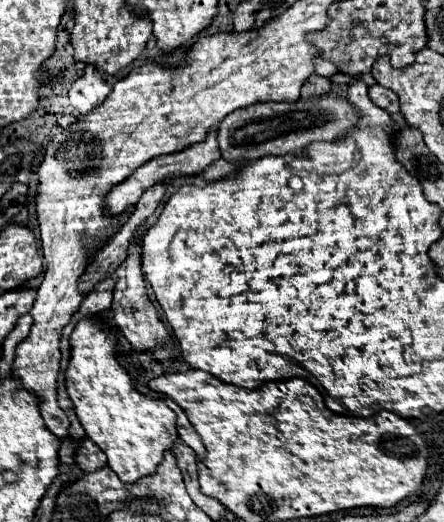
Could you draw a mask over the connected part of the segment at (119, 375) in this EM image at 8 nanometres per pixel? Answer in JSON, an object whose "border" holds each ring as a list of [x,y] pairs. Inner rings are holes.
{"border":[[[83,319],[77,327],[75,327],[75,331],[71,333],[71,361],[69,361],[69,367],[67,367],[67,391],[69,391],[69,397],[71,397],[71,401],[75,403],[75,413],[77,413],[77,417],[79,417],[79,421],[81,421],[81,425],[83,425],[83,429],[85,429],[85,433],[87,433],[87,437],[107,455],[107,459],[109,459],[109,467],[117,473],[117,477],[119,479],[123,479],[123,483],[135,483],[137,479],[141,479],[141,477],[147,477],[147,475],[153,475],[155,473],[155,469],[157,469],[157,465],[163,461],[163,455],[165,455],[165,451],[169,451],[171,449],[171,445],[179,439],[179,433],[177,433],[177,415],[167,407],[167,403],[165,401],[153,401],[153,399],[147,399],[147,397],[143,397],[139,391],[135,391],[135,387],[133,387],[133,381],[129,379],[129,375],[125,373],[125,369],[115,361],[115,335],[113,333],[109,333],[109,331],[105,331],[105,325],[103,323],[95,323],[93,319]]]}

